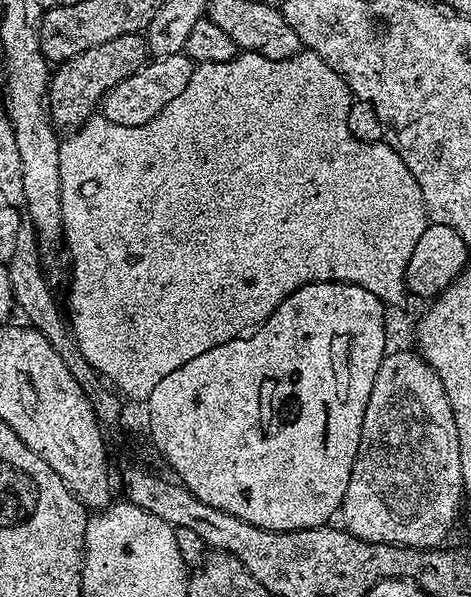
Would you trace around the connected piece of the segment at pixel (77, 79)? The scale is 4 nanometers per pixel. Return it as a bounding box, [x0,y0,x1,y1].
[46,33,147,130]

